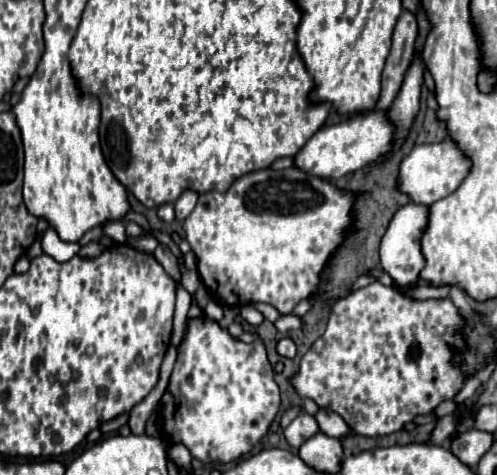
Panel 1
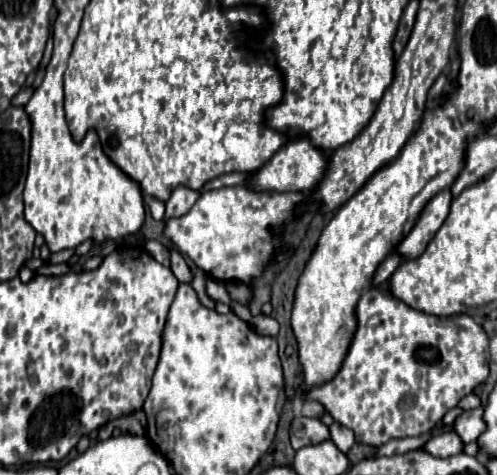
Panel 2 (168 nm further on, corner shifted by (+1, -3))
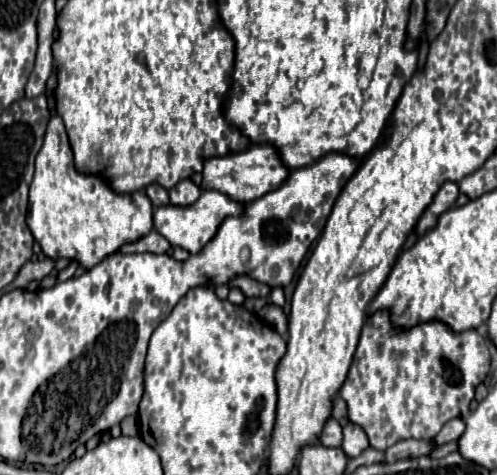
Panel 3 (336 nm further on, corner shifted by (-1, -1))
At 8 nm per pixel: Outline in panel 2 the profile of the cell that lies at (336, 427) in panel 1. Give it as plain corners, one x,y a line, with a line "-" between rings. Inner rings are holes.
334,422
332,426
330,426
330,434
332,434
332,442
344,452
344,454
348,454
348,450
354,446
354,434
352,434
352,430
350,428
346,428
346,426
342,426
342,424
338,424
338,422

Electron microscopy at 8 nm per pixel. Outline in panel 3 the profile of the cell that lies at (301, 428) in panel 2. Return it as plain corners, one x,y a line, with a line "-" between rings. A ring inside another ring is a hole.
330,418
324,424
324,428
322,428
320,436
318,436
318,442
324,444
324,446
340,446
342,444
342,428
334,418

